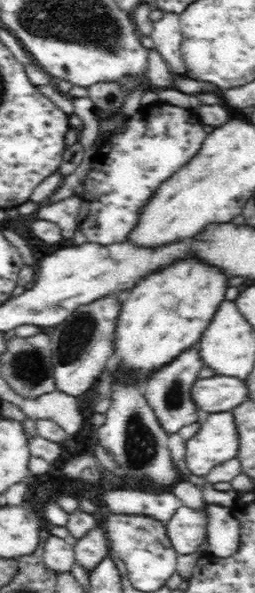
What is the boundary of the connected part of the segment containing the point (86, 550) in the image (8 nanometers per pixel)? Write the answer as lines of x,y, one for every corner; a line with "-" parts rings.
98,526
91,527
87,534
73,541
76,562
87,571
97,566
109,556
108,538
106,532

